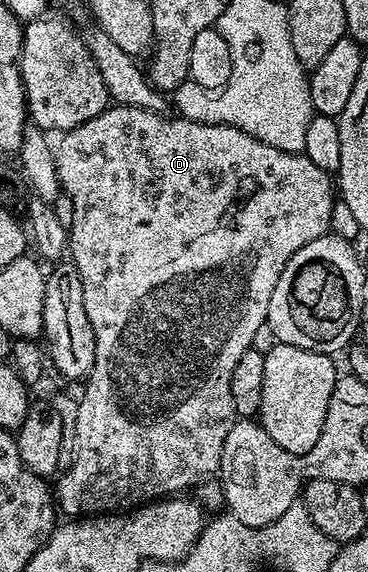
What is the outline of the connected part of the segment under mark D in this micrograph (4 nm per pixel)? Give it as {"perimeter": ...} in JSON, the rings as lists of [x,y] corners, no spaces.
{"perimeter":[[[115,104],[106,110],[102,110],[97,116],[93,116],[93,120],[89,120],[77,128],[66,131],[60,137],[63,139],[60,140],[59,146],[57,142],[57,145],[54,147],[56,175],[59,177],[62,193],[71,197],[75,205],[75,227],[73,229],[73,252],[75,248],[73,261],[75,268],[83,276],[88,276],[87,274],[107,274],[107,282],[90,282],[90,280],[87,280],[83,284],[85,316],[89,316],[89,324],[93,324],[93,332],[95,333],[95,363],[93,364],[91,373],[85,379],[85,385],[87,387],[83,390],[83,398],[80,397],[78,399],[79,407],[77,408],[74,458],[71,460],[70,467],[64,469],[58,475],[58,478],[60,477],[59,483],[54,483],[53,486],[53,493],[58,509],[62,513],[64,510],[67,516],[98,516],[104,512],[118,511],[120,508],[135,508],[140,504],[150,504],[156,500],[166,499],[168,496],[178,495],[180,492],[186,491],[183,490],[186,486],[193,485],[192,487],[194,487],[196,484],[210,479],[218,471],[219,465],[221,464],[225,436],[229,435],[229,430],[233,428],[237,419],[235,409],[233,408],[233,392],[231,391],[233,368],[237,368],[237,360],[241,360],[241,356],[247,350],[251,349],[253,336],[257,333],[257,328],[261,328],[261,324],[267,321],[269,300],[273,296],[273,288],[277,288],[277,280],[281,280],[281,272],[285,272],[285,264],[289,264],[293,252],[305,248],[305,244],[309,244],[309,240],[317,240],[317,236],[328,233],[332,229],[331,217],[335,214],[335,202],[337,206],[337,190],[333,185],[332,175],[330,178],[330,173],[327,170],[317,168],[317,164],[313,164],[313,160],[309,160],[306,154],[290,154],[281,148],[273,148],[269,144],[265,144],[261,140],[257,140],[253,136],[249,136],[232,126],[209,124],[208,122],[191,122],[187,118],[180,118],[178,116],[172,116],[172,118],[163,117],[167,116],[154,110]]]}

